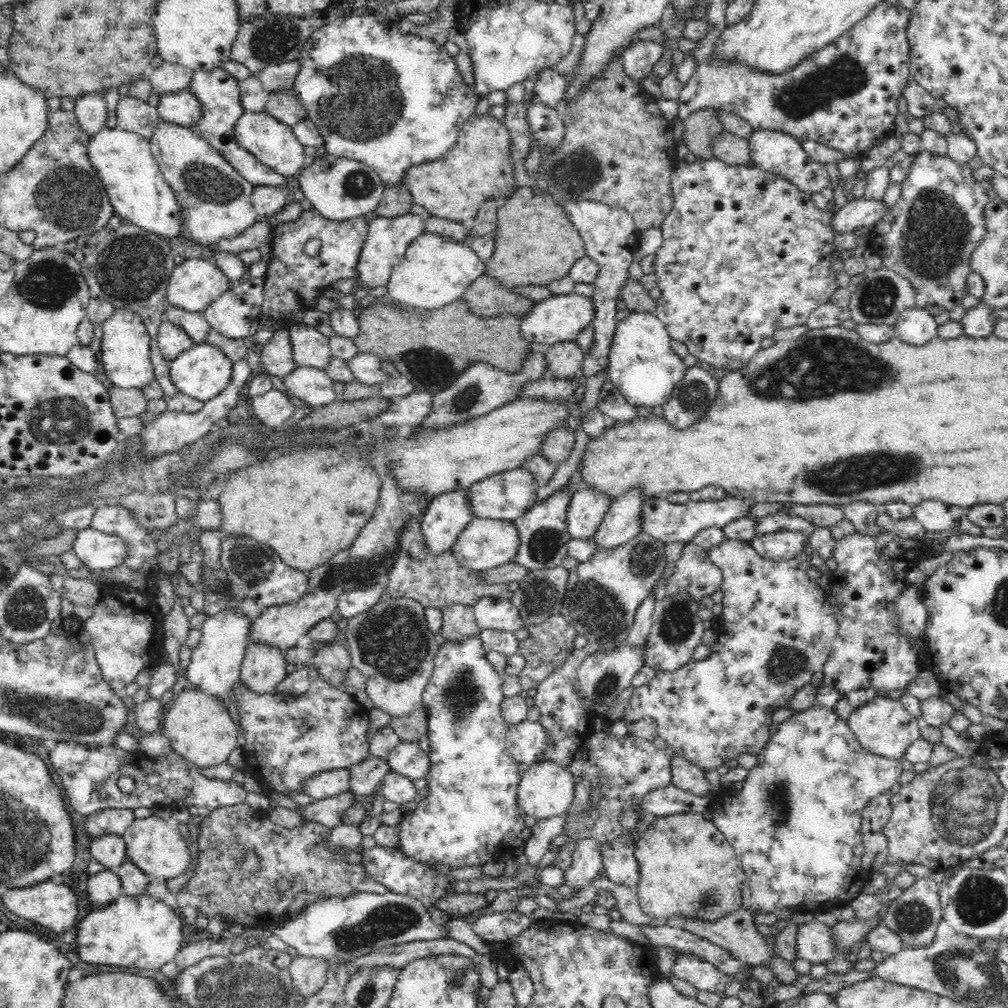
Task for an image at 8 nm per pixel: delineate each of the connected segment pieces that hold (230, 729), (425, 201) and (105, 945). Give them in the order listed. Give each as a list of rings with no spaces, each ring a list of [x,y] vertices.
[[[183,690],[167,706],[163,730],[171,748],[185,760],[198,767],[219,766],[228,762],[228,755],[238,747],[238,727],[228,713],[227,704],[220,697],[205,693],[204,690]]]
[[[490,113],[472,115],[461,128],[458,141],[440,160],[428,162],[427,165],[412,166],[404,174],[404,185],[413,196],[418,206],[424,206],[432,217],[449,220],[458,224],[469,225],[479,213],[480,206],[486,202],[497,202],[515,194],[521,186],[516,182],[516,168],[512,156],[512,138],[502,121],[498,121]]]
[[[148,894],[138,896],[122,895],[117,898],[114,902],[107,904],[105,907],[98,908],[98,910],[92,910],[84,918],[80,918],[77,927],[80,928],[80,932],[77,933],[78,938],[78,950],[80,950],[80,956],[84,962],[90,962],[90,964],[116,964],[116,966],[128,966],[138,969],[151,969],[158,971],[162,969],[164,964],[171,962],[175,956],[180,952],[182,948],[182,915],[176,913],[176,907],[169,907],[166,903],[160,902]]]

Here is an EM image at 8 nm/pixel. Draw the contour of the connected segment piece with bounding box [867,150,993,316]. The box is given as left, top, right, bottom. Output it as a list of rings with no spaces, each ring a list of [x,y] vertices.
[[[921,150],[915,154],[910,172],[908,173],[906,180],[901,184],[901,197],[896,204],[892,206],[892,209],[887,210],[885,215],[867,232],[867,237],[869,240],[869,247],[871,247],[871,250],[875,254],[880,256],[882,266],[890,268],[896,271],[896,273],[902,273],[902,275],[904,275],[905,278],[908,278],[911,281],[911,284],[916,287],[916,306],[930,311],[930,313],[935,316],[945,310],[950,311],[953,308],[956,308],[956,306],[961,304],[961,299],[968,295],[966,290],[966,280],[968,271],[971,270],[970,259],[972,258],[974,249],[980,244],[980,241],[986,234],[984,209],[992,197],[993,194],[989,190],[988,181],[976,181],[976,178],[974,178],[974,170],[972,170],[972,166],[970,166],[968,162],[958,162],[956,159],[950,158],[947,154],[936,155],[928,150]]]

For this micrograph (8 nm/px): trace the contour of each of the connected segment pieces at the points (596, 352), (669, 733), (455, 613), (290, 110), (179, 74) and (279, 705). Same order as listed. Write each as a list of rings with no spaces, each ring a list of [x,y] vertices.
[[[560,202],[560,205],[568,211],[570,218],[574,220],[576,229],[580,231],[584,244],[586,245],[586,254],[595,260],[599,266],[597,280],[594,283],[595,291],[593,299],[596,305],[596,318],[592,322],[592,328],[596,333],[596,342],[590,354],[584,356],[582,370],[580,375],[586,379],[596,375],[602,370],[606,371],[609,364],[609,348],[613,341],[618,320],[618,298],[620,297],[620,288],[626,288],[629,284],[628,276],[630,264],[634,262],[634,254],[639,249],[638,238],[639,229],[636,228],[632,215],[618,207],[611,207],[601,202]]]
[[[725,538],[724,542],[716,546],[716,548],[707,550],[707,555],[708,561],[719,567],[723,572],[723,582],[720,586],[723,592],[721,623],[724,629],[726,629],[725,634],[720,635],[717,642],[710,647],[710,654],[705,659],[700,661],[692,659],[680,670],[676,670],[676,672],[657,671],[656,675],[647,684],[634,688],[632,698],[630,698],[630,702],[624,708],[623,719],[630,724],[645,716],[652,717],[656,720],[657,734],[665,740],[667,746],[674,748],[675,756],[684,758],[686,761],[693,763],[697,768],[716,770],[716,768],[726,765],[729,760],[735,760],[740,754],[757,755],[766,748],[774,733],[775,725],[772,722],[774,722],[776,710],[779,708],[786,709],[786,706],[790,706],[790,702],[796,696],[796,692],[800,692],[804,686],[812,682],[815,672],[823,670],[823,666],[831,653],[832,642],[834,642],[839,627],[832,607],[830,607],[828,602],[827,590],[822,589],[816,583],[815,574],[810,565],[811,558],[805,552],[797,558],[775,562],[762,559],[748,541],[736,541]]]
[[[453,605],[444,611],[441,634],[446,641],[464,642],[481,634],[473,607]]]
[[[294,92],[270,93],[266,111],[272,115],[272,118],[290,127],[304,121],[308,114]]]
[[[166,61],[154,70],[149,82],[156,94],[176,94],[190,88],[194,74],[195,72],[187,67]]]
[[[314,665],[299,666],[295,672],[276,685],[269,693],[258,693],[239,680],[231,688],[233,703],[237,704],[242,730],[246,743],[242,747],[245,757],[245,773],[255,777],[262,792],[274,792],[280,798],[290,798],[292,794],[304,793],[308,778],[338,769],[350,769],[371,758],[368,726],[368,709],[356,700],[353,694],[342,687],[332,685],[320,675],[320,669]]]

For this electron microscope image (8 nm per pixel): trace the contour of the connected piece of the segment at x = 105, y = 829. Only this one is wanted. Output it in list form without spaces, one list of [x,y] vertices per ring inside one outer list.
[[[106,807],[85,816],[85,832],[89,839],[106,833],[122,835],[134,820],[134,809]]]

